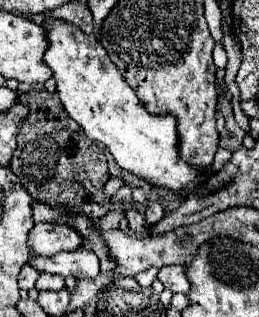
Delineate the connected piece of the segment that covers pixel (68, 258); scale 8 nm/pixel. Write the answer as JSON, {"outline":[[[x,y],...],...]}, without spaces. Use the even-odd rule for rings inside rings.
{"outline":[[[77,248],[73,252],[59,252],[53,256],[33,256],[29,264],[37,272],[67,276],[87,276],[95,278],[99,274],[99,258],[93,250]]]}

